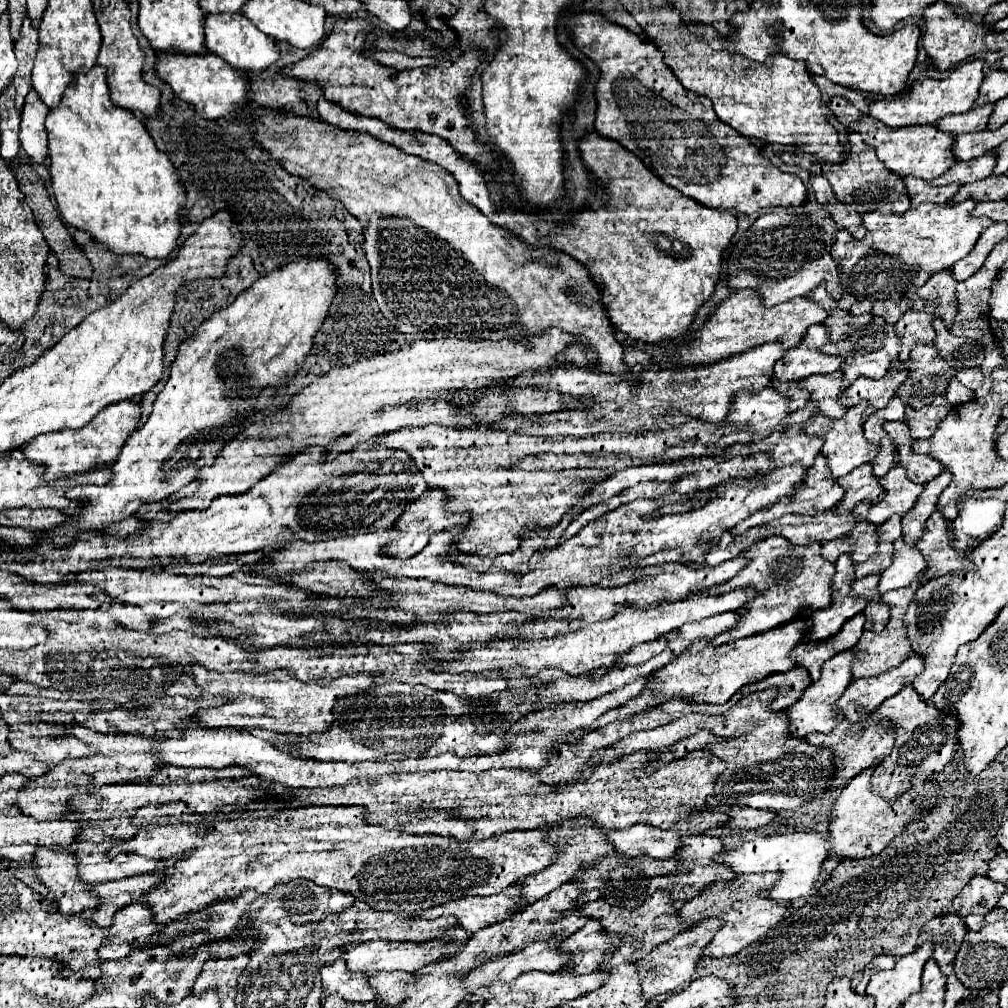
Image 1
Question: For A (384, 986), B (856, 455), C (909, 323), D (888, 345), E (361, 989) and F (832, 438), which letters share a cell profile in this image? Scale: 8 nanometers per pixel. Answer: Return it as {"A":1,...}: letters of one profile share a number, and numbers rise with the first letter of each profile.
{"A":1,"B":2,"C":3,"D":4,"E":5,"F":2}

